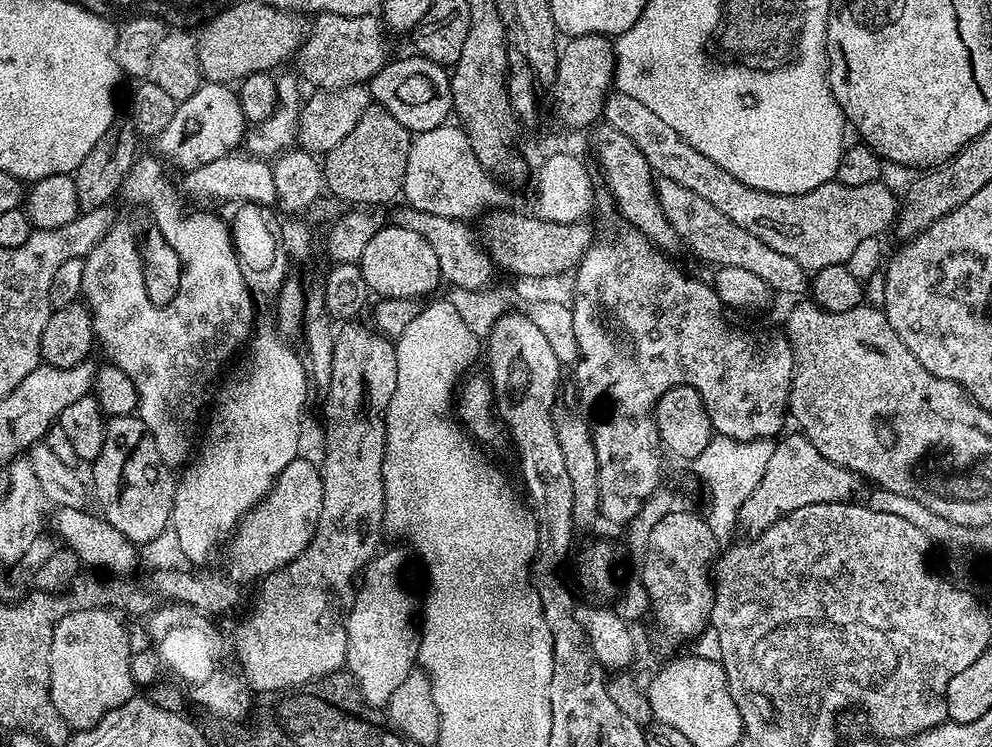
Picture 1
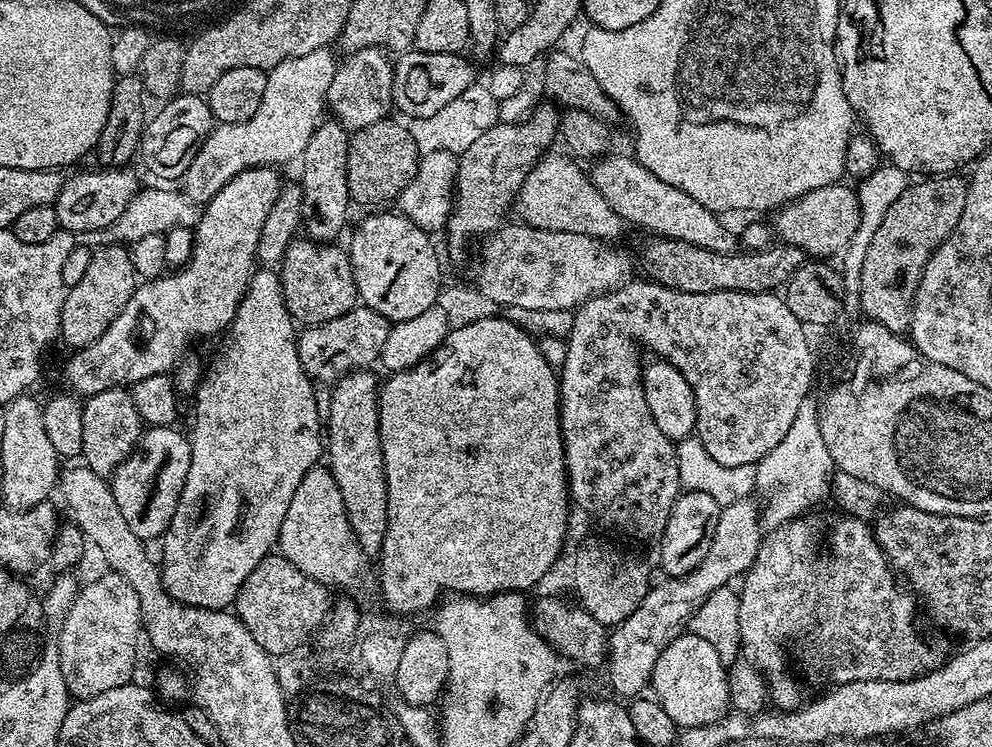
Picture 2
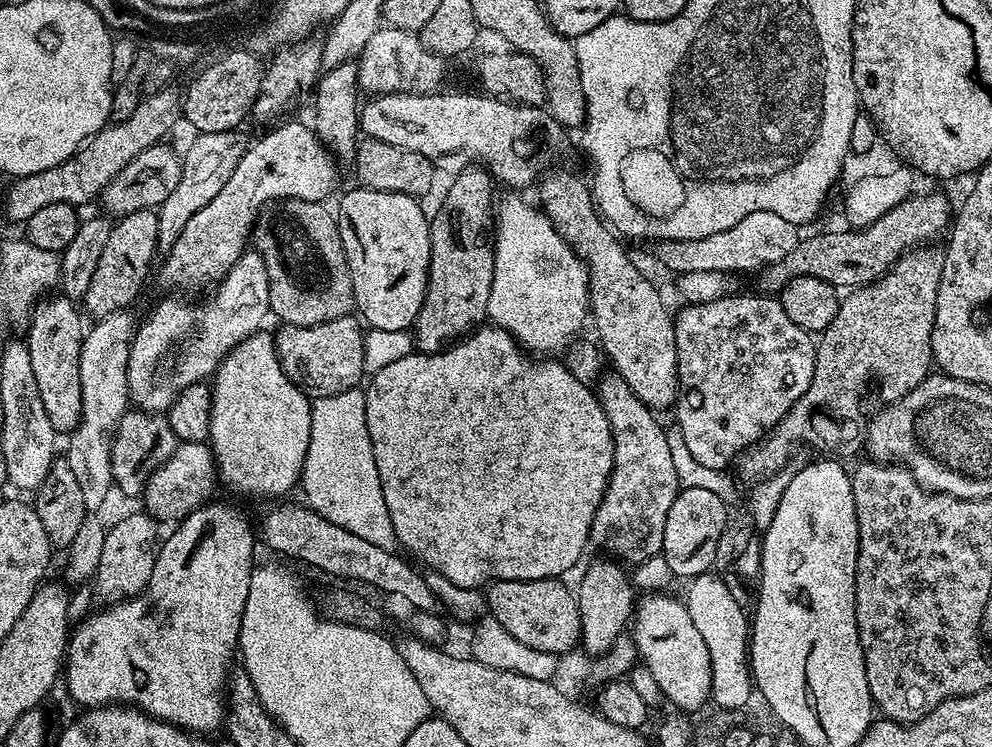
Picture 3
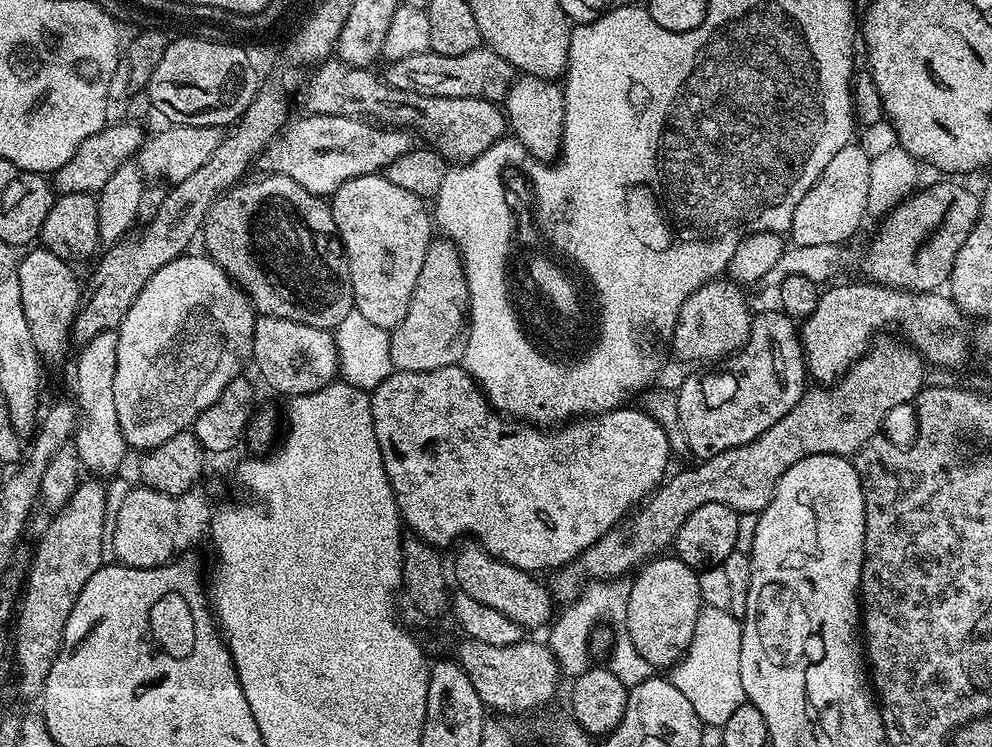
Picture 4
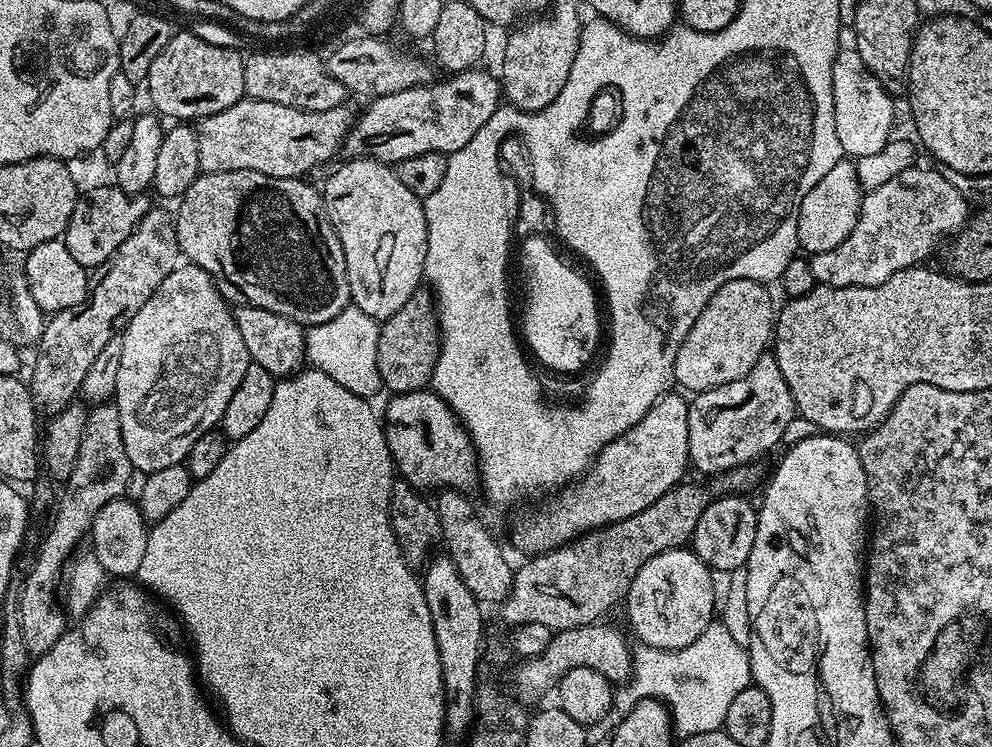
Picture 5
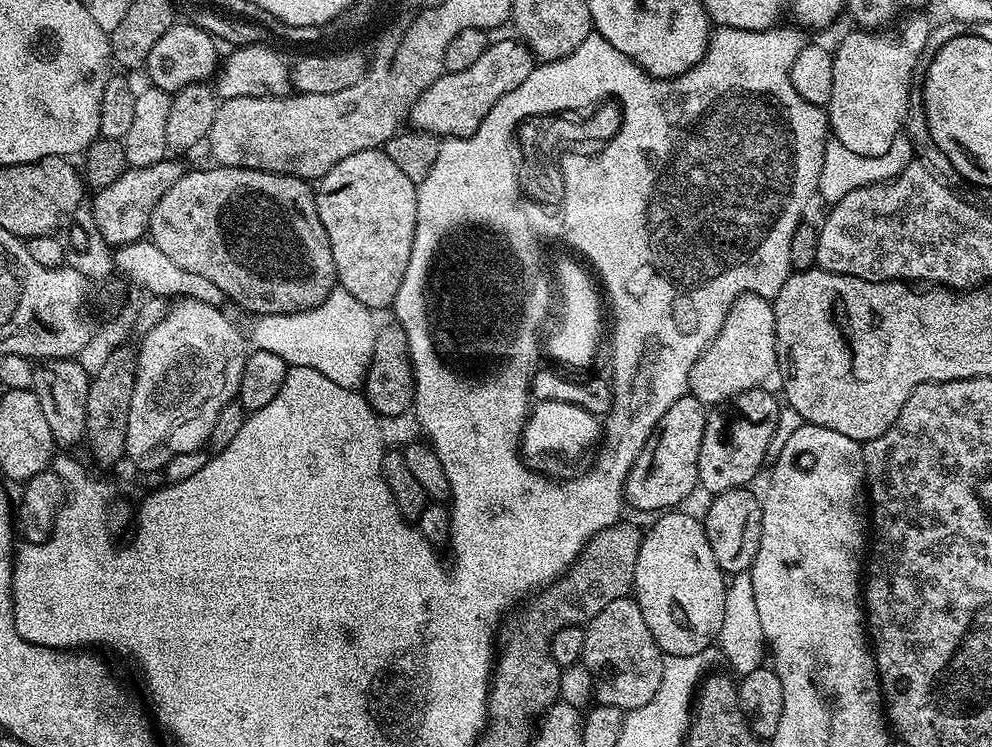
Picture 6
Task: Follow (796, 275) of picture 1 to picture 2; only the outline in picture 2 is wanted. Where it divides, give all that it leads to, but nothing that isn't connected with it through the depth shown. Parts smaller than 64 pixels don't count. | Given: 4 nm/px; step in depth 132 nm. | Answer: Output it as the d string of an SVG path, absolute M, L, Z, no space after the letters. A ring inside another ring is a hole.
M605 154L591 165L590 175L594 186L614 206L614 210L624 219L625 225L637 224L645 228L648 234L666 240L678 242L690 242L690 246L702 246L702 250L714 250L718 254L737 251L738 236L731 232L723 224L717 213L711 212L702 202L690 198L678 186L670 186L658 178L646 166L642 166L639 160L628 156L612 156Z

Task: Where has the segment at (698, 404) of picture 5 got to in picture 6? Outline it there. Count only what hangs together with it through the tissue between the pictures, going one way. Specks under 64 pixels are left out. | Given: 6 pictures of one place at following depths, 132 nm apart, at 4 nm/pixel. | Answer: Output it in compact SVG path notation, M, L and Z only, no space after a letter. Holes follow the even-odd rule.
M763 387L746 390L730 401L732 408L728 417L723 420L715 414L709 415L708 425L702 434L702 446L698 452L699 487L705 488L708 494L725 492L751 485L752 479L760 472L760 463L764 460L764 451L776 432L776 423L780 420L781 401L764 392ZM780 403L780 404L779 404ZM725 432L728 444L716 444L716 436Z

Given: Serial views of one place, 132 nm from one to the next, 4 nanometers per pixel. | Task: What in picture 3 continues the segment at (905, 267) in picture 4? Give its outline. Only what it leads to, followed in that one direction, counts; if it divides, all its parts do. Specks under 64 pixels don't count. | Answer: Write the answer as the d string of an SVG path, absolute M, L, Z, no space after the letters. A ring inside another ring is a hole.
M928 192L925 196L919 196L919 194L909 196L898 206L894 206L894 210L890 210L885 216L878 218L876 222L865 228L847 230L848 232L820 232L817 236L805 235L796 243L794 250L790 250L790 254L786 254L786 258L782 258L780 262L774 262L759 270L759 291L764 294L779 294L786 286L786 282L790 282L790 278L802 278L803 276L822 278L822 282L831 284L837 290L861 288L864 284L874 282L888 273L888 269L891 268L896 259L903 256L905 252L935 241L932 239L943 228L945 231L949 227L953 216L954 208L948 205L948 200L942 193Z

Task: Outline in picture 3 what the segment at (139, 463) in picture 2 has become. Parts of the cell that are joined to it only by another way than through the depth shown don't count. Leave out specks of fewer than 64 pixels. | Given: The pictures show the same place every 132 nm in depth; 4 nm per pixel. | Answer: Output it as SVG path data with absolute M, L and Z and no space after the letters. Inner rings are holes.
M180 442L174 454L170 454L170 458L166 458L166 462L159 464L150 474L142 493L142 508L157 521L179 522L195 508L209 503L215 488L218 488L218 473L211 447L204 442Z

